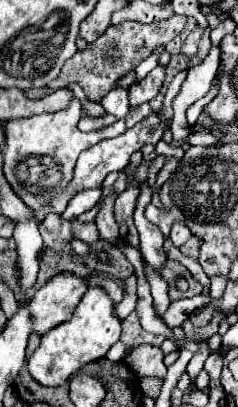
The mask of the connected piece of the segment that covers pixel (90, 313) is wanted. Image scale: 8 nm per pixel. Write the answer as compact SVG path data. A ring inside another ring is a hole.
M89 288L77 304L73 318L41 336L39 348L27 358L27 370L41 386L61 386L79 368L103 358L119 336L121 320L113 316L113 300L101 288Z

